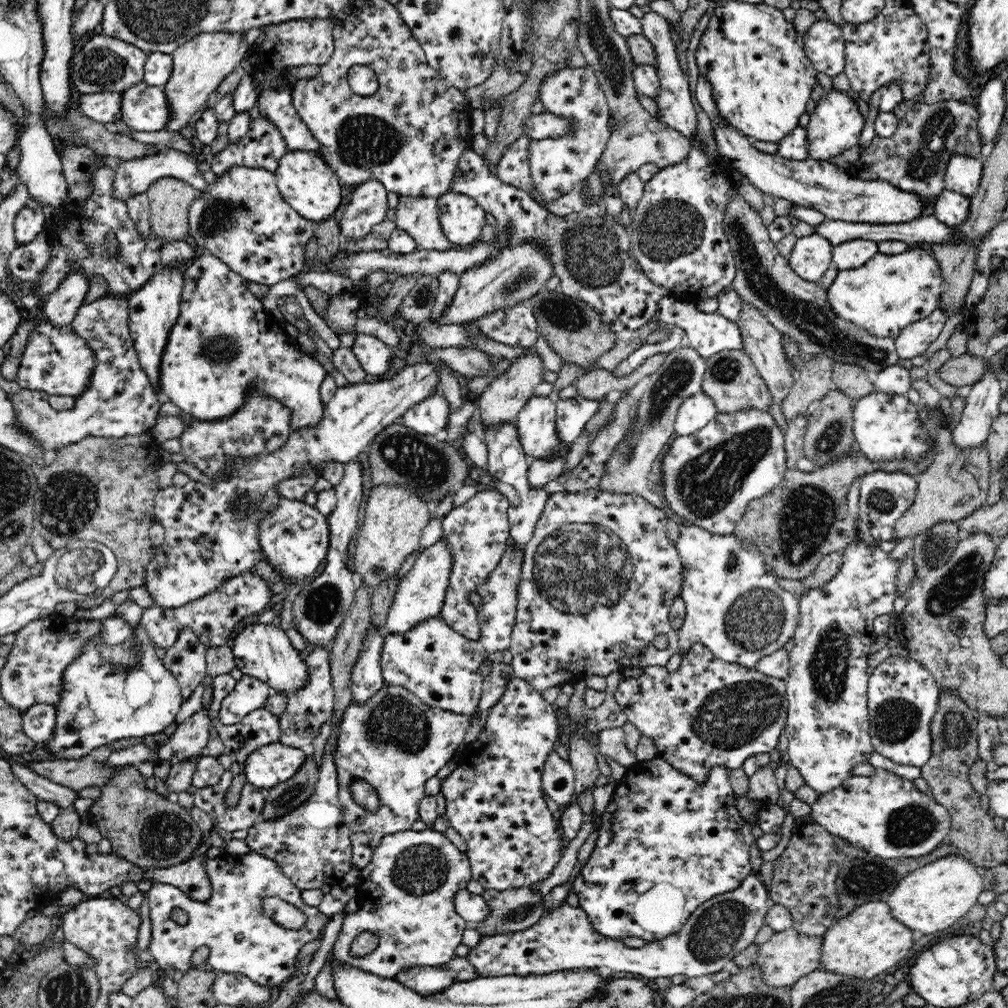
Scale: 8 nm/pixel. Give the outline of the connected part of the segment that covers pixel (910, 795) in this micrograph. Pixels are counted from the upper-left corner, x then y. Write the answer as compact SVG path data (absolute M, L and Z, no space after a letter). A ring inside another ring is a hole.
M876 770L874 776L852 776L842 786L828 794L819 795L810 805L811 822L818 823L824 830L840 838L845 838L868 855L885 860L920 859L929 856L949 837L951 816L948 810L938 804L924 791L918 790L911 780L900 778L885 770Z

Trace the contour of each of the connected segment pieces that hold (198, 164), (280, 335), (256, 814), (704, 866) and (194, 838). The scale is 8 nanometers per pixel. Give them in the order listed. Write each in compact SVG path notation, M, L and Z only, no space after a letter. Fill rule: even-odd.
M160 147L159 151L156 154L148 154L144 158L120 162L120 165L115 170L114 195L116 197L126 200L132 193L144 193L152 182L164 177L186 181L200 191L207 189L208 183L204 181L202 174L204 161L196 161L188 152L181 152L172 147Z
M200 253L190 263L184 265L184 269L184 292L182 292L180 316L169 332L168 340L161 352L159 390L161 390L163 398L178 406L184 415L190 415L192 418L200 420L218 421L221 418L230 416L236 409L240 410L239 406L242 404L244 395L247 395L249 391L247 390L248 387L250 389L252 387L260 387L266 395L276 397L276 400L280 401L280 403L288 405L289 412L292 412L291 431L298 427L302 428L302 430L307 430L317 420L320 420L323 413L323 405L320 402L320 386L324 384L324 381L329 376L329 373L320 361L315 356L300 352L297 349L293 338L284 333L282 326L275 323L275 312L266 312L260 300L248 291L245 283L247 280L244 280L236 272L232 272L219 258L207 253Z
M225 771L218 784L197 788L193 792L194 805L207 812L218 830L224 829L228 833L250 828L256 821L261 821L267 800L265 791L246 782L242 785L240 800L235 805L224 803L232 782L233 774Z
M654 757L650 760L637 760L634 764L626 767L624 776L620 780L615 781L614 796L612 796L610 804L599 819L599 827L597 828L599 835L594 851L590 854L590 858L586 860L586 863L581 866L578 880L573 883L573 892L579 898L579 906L587 914L589 923L596 932L599 932L602 936L620 940L632 936L634 938L642 938L647 943L662 940L667 936L680 932L686 919L696 910L699 904L717 894L733 891L742 884L743 880L746 880L752 874L750 846L755 843L755 838L750 831L751 826L743 822L736 810L736 796L734 789L729 783L728 771L729 769L724 767L714 767L708 774L706 784L704 786L696 786L691 778L680 774L664 759ZM642 882L650 884L650 888L644 890L644 892L636 892L638 884L642 884Z
M134 765L115 768L111 777L100 786L100 796L92 801L86 818L98 828L104 840L111 844L111 854L118 859L128 861L137 867L155 867L165 869L188 861L194 848L200 842L201 830L192 819L190 810L174 801L163 797L145 787L145 776Z

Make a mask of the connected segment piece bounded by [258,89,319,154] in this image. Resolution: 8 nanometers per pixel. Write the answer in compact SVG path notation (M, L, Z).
M273 89L260 94L258 98L260 114L274 122L280 128L287 149L308 150L318 154L319 144L312 137L310 130L292 105L292 90L274 91Z

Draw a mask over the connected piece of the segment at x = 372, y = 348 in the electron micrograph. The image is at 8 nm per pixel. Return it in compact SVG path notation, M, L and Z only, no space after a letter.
M356 332L351 351L367 374L381 375L388 370L392 351L390 346L379 338Z

